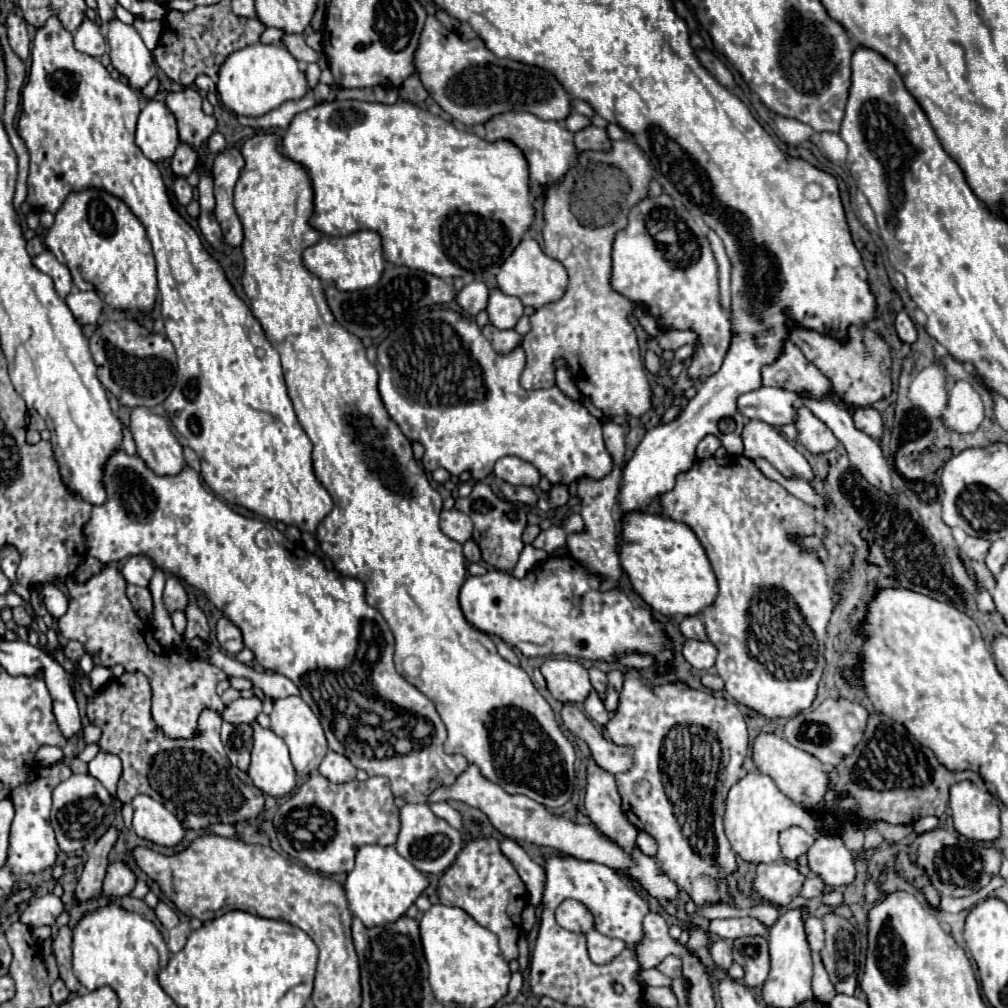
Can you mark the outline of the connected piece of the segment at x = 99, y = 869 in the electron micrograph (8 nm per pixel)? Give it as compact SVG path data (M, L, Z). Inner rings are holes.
M109 827L107 833L101 835L99 841L95 843L95 847L89 851L89 857L85 861L85 867L83 867L83 873L79 877L77 891L75 891L79 903L95 899L101 893L103 877L107 871L107 855L109 855L115 839L117 839L117 829Z

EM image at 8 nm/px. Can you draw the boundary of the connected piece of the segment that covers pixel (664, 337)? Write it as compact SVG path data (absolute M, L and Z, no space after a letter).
M675 329L663 331L663 333L657 335L657 339L659 339L659 345L661 345L663 349L673 349L673 351L679 349L681 345L685 345L685 343L697 347L697 341L699 341L697 333L691 331L691 329L685 329L685 331L675 331Z

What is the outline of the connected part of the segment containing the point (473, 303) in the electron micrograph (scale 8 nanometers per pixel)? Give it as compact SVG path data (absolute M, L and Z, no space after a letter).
M471 281L457 293L457 303L469 315L477 315L481 309L487 307L487 293L489 289L485 287L485 283Z

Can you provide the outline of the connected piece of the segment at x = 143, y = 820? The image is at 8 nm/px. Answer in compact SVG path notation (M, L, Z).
M135 795L131 807L133 807L133 831L139 837L165 847L173 847L183 839L185 831L177 821L177 817L155 799L147 795Z

